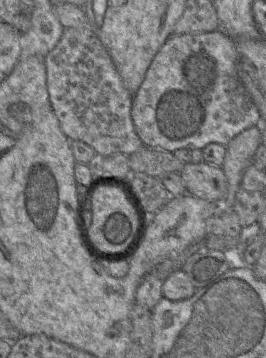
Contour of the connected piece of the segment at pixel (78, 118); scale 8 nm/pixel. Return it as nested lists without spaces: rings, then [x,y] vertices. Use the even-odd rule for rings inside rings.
[[[65,28],[57,45],[44,58],[49,100],[63,133],[89,145],[100,155],[131,155],[144,145],[131,117],[133,95],[124,85],[113,61],[91,28]]]

